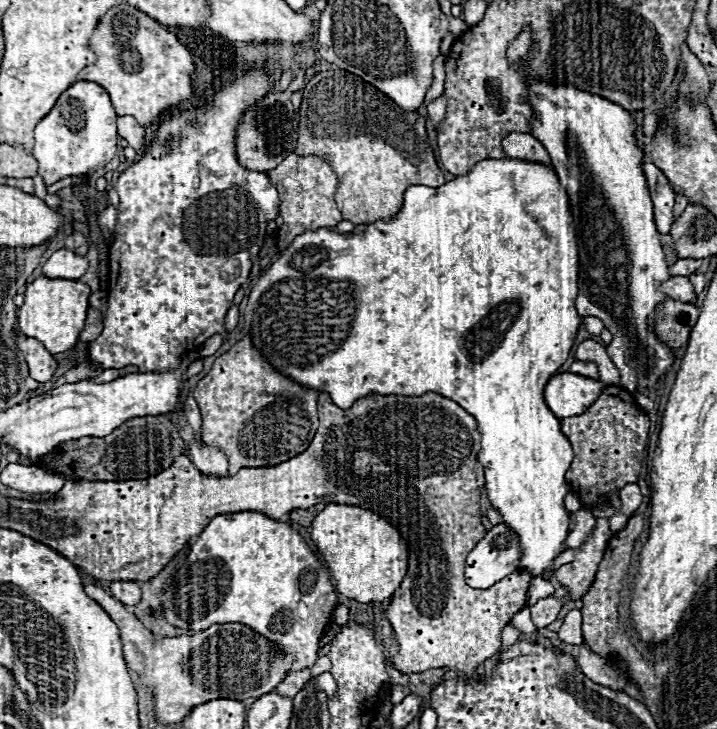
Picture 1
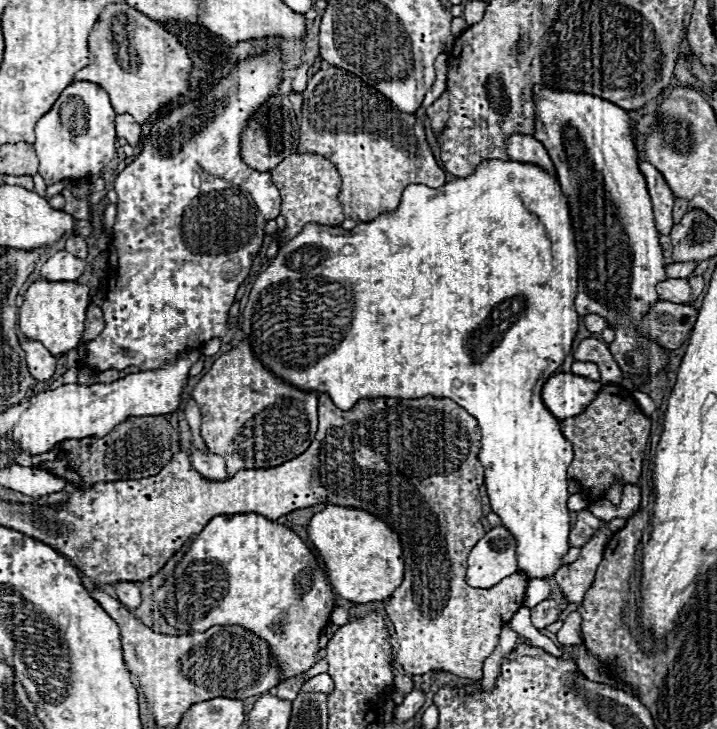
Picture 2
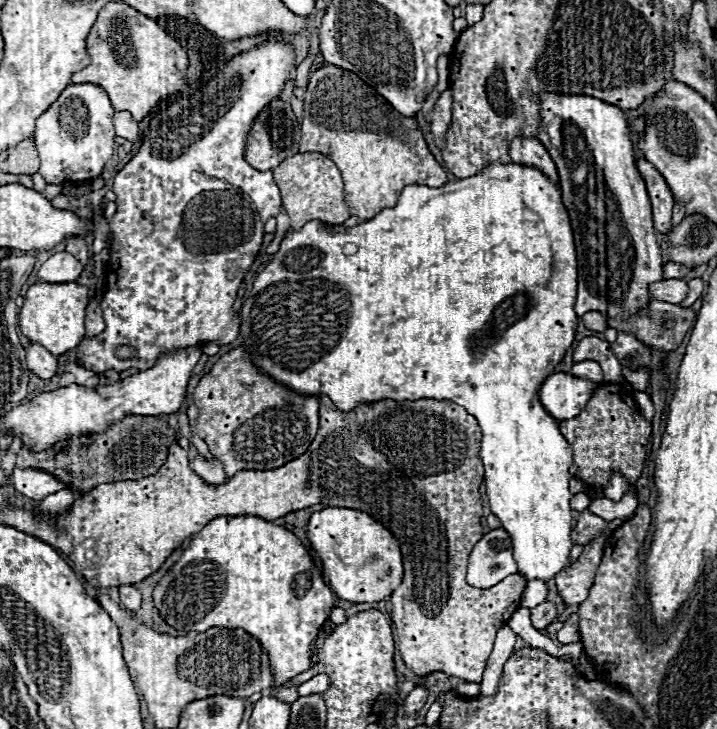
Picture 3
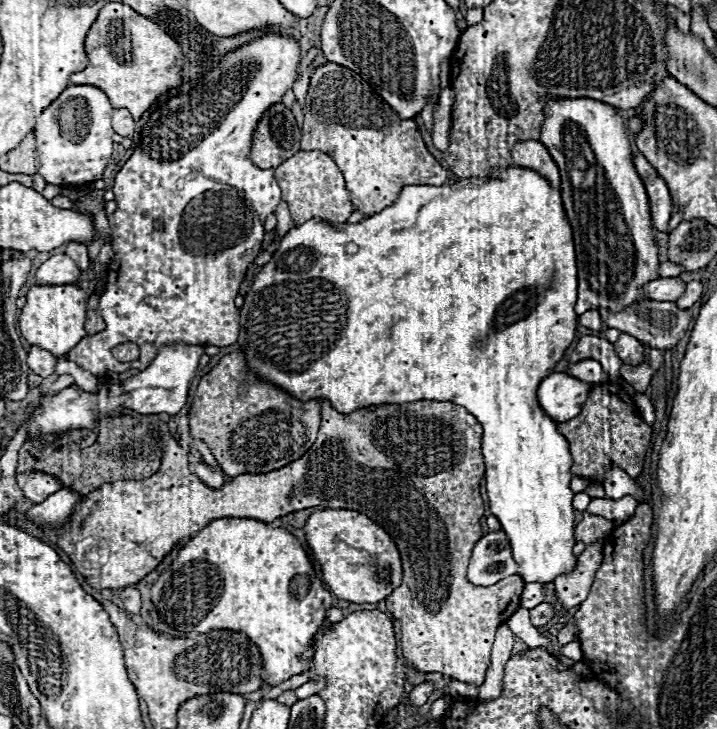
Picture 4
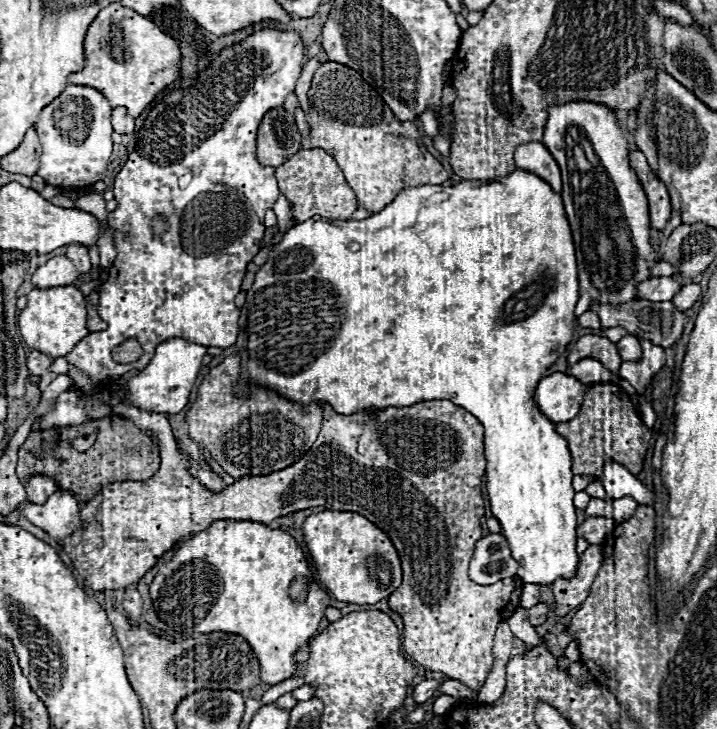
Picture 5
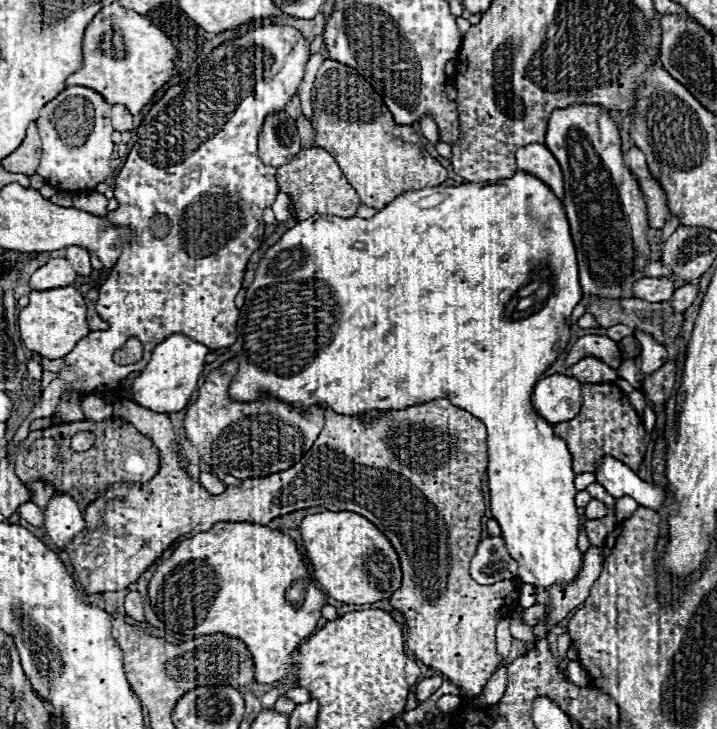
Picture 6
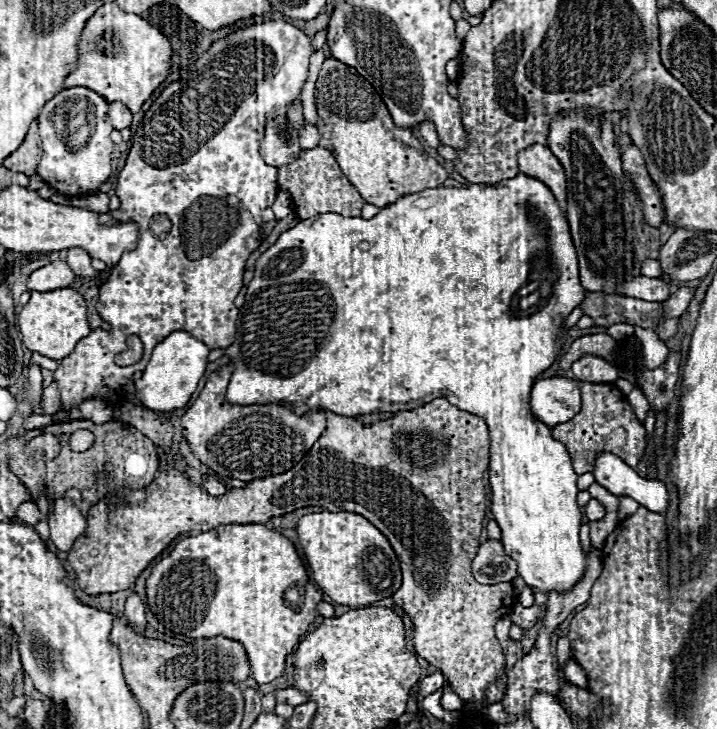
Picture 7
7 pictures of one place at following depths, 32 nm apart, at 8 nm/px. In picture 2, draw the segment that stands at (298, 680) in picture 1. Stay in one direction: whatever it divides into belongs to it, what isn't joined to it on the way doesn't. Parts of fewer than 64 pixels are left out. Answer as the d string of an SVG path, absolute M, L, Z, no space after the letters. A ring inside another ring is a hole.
M300 674L292 676L292 678L288 678L288 680L284 680L282 684L276 686L276 696L280 696L282 700L292 702L298 696L298 690L300 690L302 684L304 684L304 680L300 680Z

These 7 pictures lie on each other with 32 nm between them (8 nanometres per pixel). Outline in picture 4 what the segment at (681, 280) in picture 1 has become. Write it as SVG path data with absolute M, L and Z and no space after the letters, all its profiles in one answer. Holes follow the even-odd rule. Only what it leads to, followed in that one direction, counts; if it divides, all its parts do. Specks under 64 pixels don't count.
M658 278L642 286L642 292L650 300L660 300L660 302L674 302L682 296L686 284L680 278Z

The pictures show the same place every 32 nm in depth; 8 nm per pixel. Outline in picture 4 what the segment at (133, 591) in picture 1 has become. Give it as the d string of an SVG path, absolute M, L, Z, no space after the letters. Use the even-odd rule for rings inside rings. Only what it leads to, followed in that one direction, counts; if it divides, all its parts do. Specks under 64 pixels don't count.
M122 588L122 604L126 608L126 612L130 612L132 616L138 616L140 614L140 606L142 606L142 600L140 600L140 592L136 588Z

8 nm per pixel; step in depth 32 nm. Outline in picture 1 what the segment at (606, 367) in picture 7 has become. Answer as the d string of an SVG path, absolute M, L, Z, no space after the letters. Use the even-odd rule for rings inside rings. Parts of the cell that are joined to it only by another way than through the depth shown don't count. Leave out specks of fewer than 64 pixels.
M576 360L572 364L570 372L580 374L580 376L586 376L586 378L594 378L594 380L598 378L598 366L594 362L580 362L580 360Z

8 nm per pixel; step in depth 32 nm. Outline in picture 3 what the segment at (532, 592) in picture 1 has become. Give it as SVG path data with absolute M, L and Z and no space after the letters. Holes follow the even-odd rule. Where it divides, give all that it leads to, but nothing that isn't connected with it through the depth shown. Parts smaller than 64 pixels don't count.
M528 582L526 584L526 590L524 590L524 596L522 596L522 606L524 608L530 608L530 604L538 604L546 598L546 584L544 582Z

